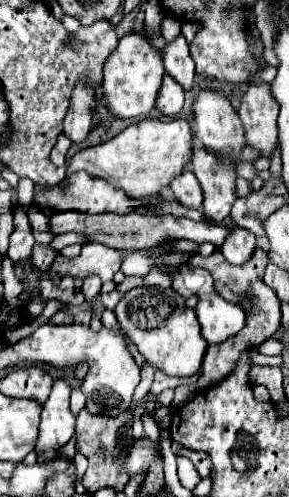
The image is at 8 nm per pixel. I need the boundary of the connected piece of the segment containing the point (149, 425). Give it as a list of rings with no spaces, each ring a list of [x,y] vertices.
[[[142,414],[143,418],[143,429],[145,436],[148,436],[151,440],[154,440],[158,444],[158,452],[162,454],[161,448],[160,448],[160,440],[159,440],[159,430],[156,425],[156,423],[152,420],[152,418],[146,414]]]

